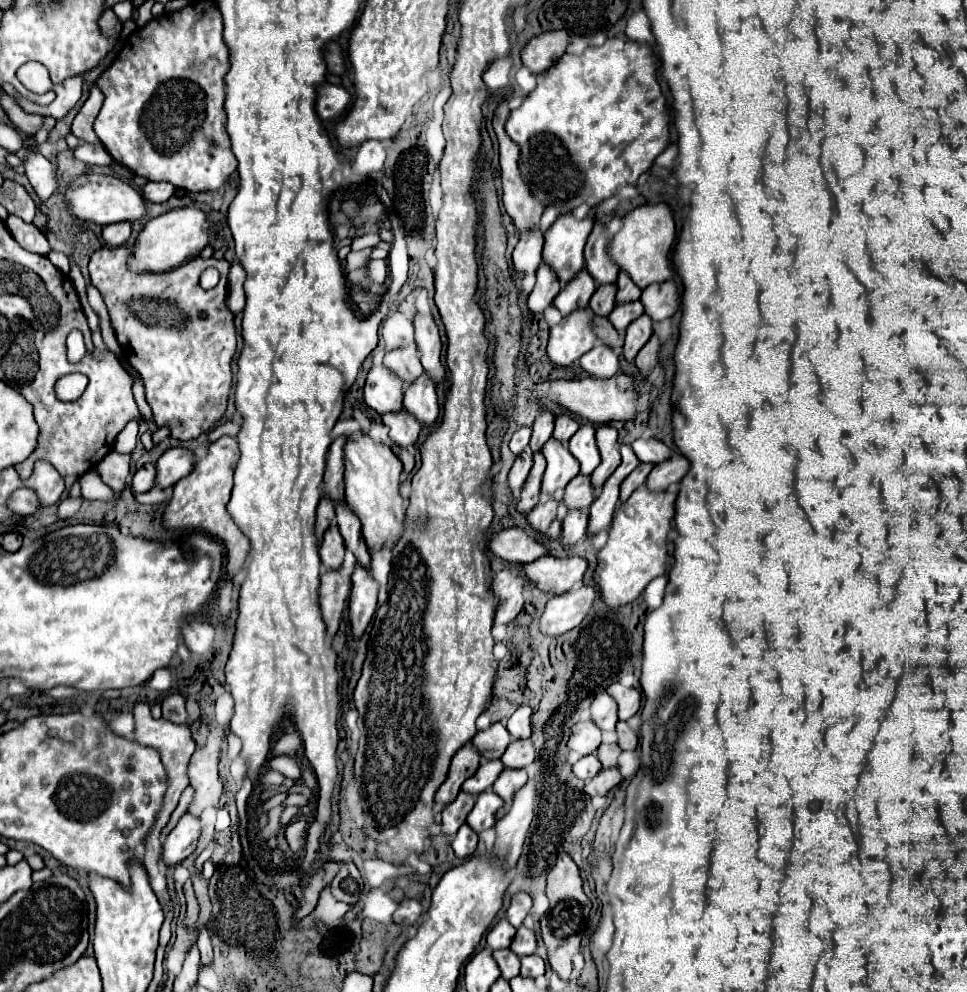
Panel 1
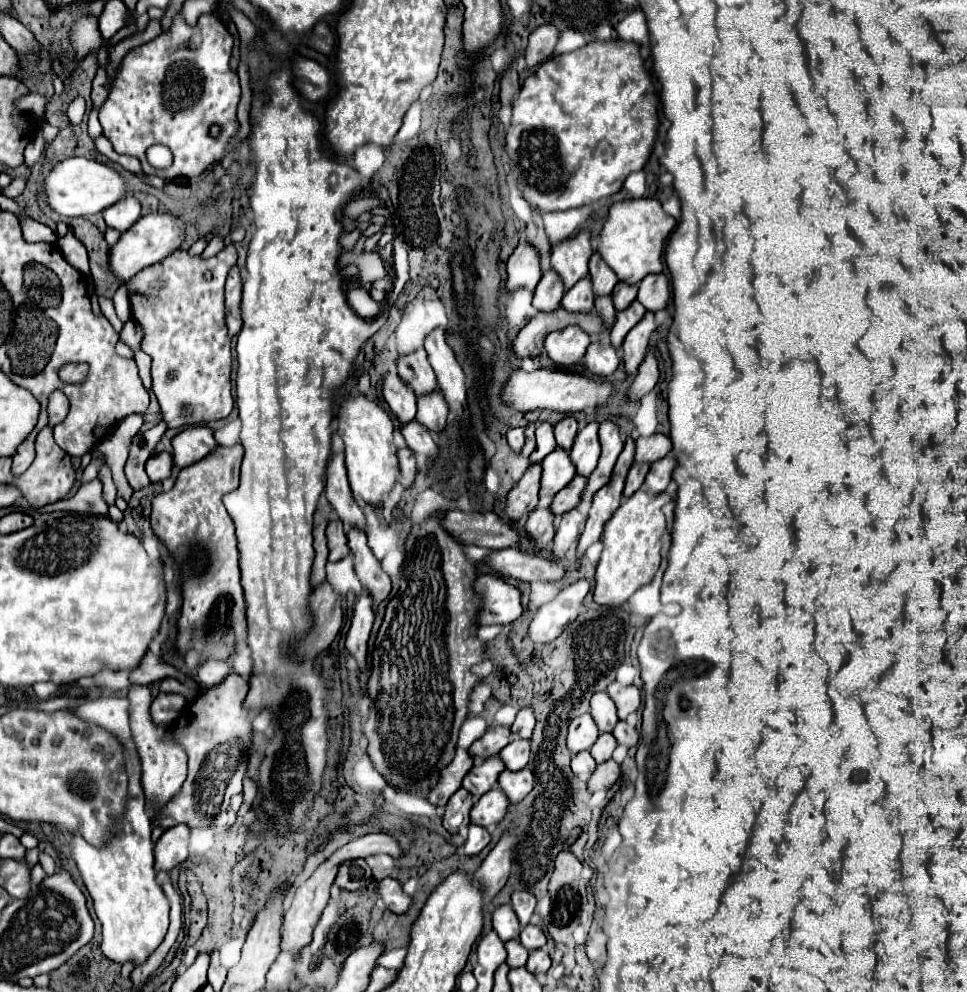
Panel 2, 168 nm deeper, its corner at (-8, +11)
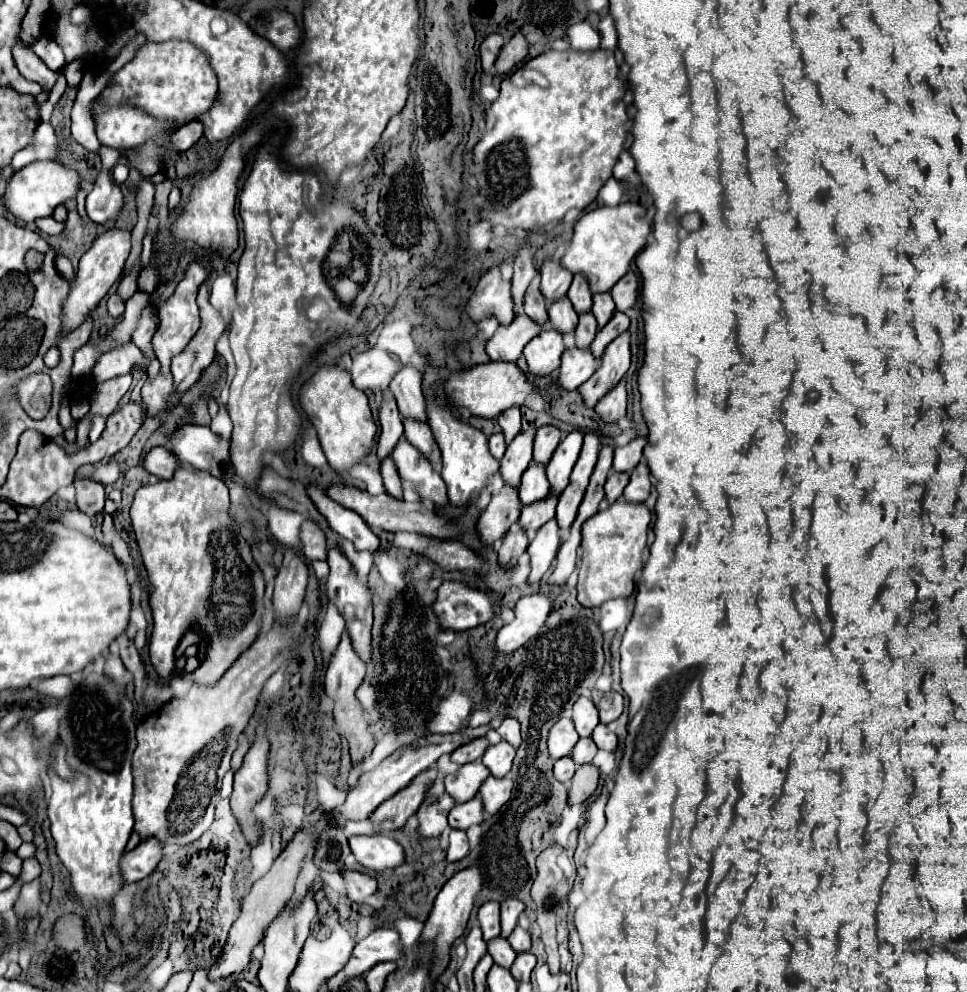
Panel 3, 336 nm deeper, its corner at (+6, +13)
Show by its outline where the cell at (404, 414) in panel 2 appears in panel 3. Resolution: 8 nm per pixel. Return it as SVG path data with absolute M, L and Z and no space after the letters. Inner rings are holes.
M383 401L379 407L379 423L381 423L381 435L377 443L377 457L383 461L389 457L397 445L397 441L403 437L403 419L397 411L395 401Z

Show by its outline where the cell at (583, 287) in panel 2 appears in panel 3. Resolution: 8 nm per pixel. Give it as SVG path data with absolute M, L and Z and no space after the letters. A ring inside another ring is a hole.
M567 297L553 301L547 313L551 329L555 329L557 333L569 333L577 327L577 313L573 311L573 305L567 301Z

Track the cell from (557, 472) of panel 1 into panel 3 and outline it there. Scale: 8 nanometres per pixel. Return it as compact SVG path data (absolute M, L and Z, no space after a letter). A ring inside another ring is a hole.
M531 463L519 485L519 501L521 505L531 505L535 501L545 499L547 495L549 495L549 481L545 475L545 467L537 467L537 463Z

